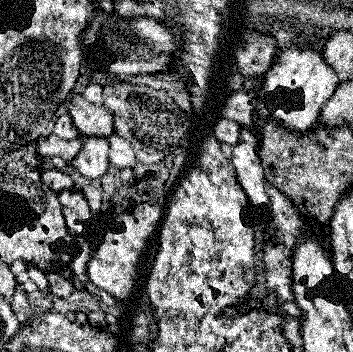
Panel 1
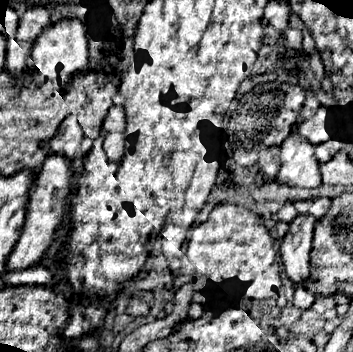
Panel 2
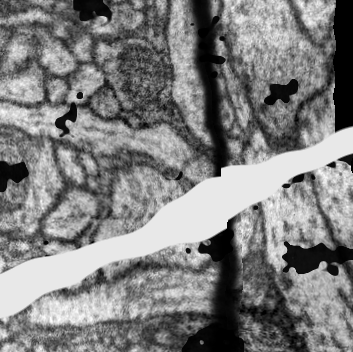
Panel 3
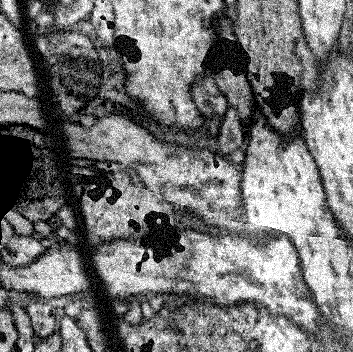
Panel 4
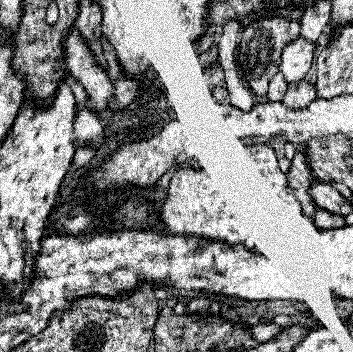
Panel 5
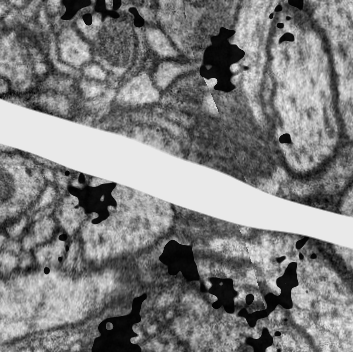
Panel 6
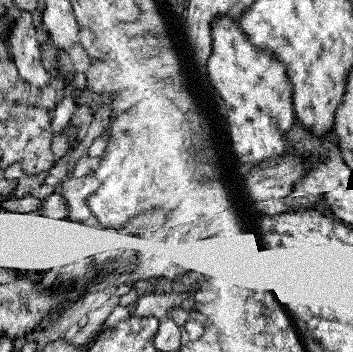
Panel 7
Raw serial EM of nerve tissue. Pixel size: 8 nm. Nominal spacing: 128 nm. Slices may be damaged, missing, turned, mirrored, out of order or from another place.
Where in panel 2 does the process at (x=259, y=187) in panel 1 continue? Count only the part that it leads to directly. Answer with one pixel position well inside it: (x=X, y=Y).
(x=69, y=136)

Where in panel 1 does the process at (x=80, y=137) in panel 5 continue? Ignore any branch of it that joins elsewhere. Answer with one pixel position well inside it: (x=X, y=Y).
(x=228, y=133)

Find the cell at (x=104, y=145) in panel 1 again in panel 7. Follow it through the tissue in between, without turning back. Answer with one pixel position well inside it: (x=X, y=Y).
(x=59, y=19)

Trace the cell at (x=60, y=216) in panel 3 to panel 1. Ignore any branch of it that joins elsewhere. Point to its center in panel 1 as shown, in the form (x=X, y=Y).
(x=76, y=211)

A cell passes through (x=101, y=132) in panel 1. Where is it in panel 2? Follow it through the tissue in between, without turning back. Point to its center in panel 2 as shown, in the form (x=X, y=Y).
(x=316, y=129)

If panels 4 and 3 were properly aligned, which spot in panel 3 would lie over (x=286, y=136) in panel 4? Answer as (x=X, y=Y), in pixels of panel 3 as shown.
(x=279, y=109)

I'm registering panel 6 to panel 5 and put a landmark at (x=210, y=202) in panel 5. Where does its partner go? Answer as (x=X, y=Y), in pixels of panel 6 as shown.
(x=127, y=212)

